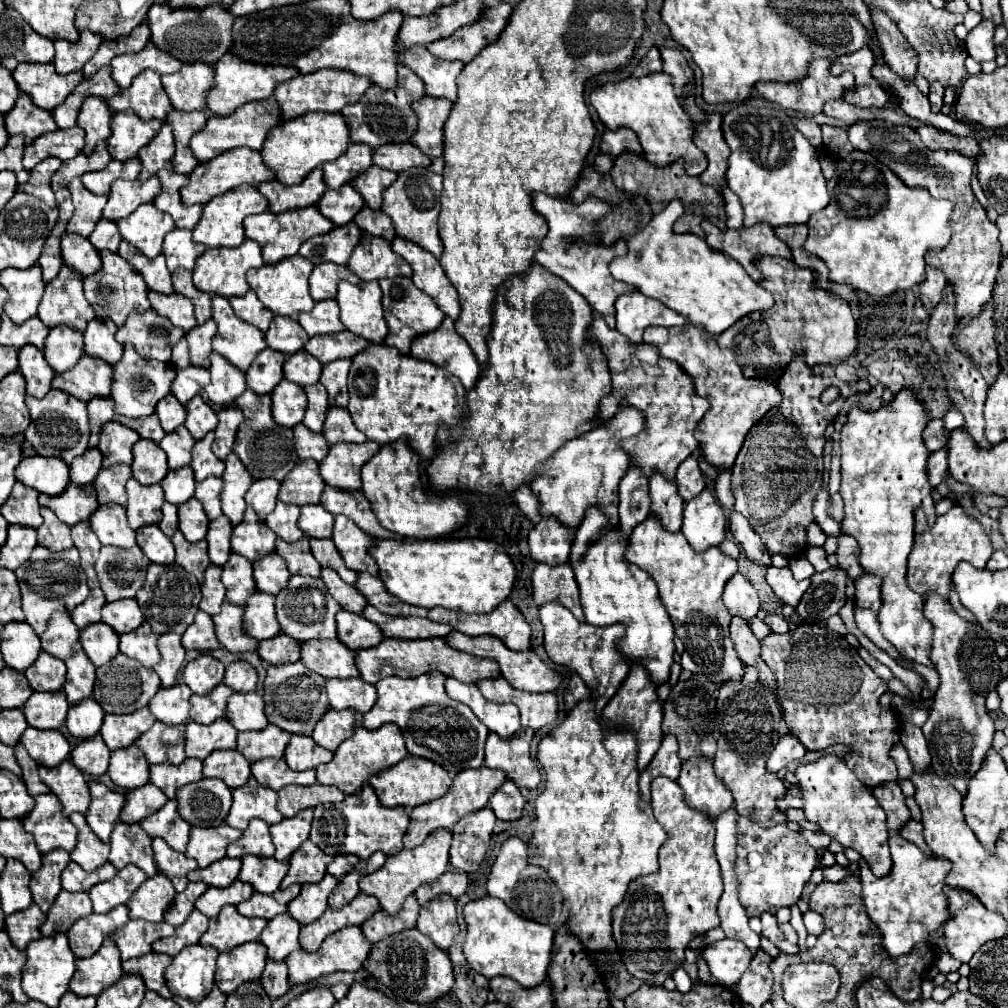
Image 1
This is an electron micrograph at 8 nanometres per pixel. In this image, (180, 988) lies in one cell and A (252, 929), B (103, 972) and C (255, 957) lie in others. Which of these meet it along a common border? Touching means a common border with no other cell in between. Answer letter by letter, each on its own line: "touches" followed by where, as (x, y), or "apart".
A: touches (209, 945)
B: apart
C: touches (216, 968)

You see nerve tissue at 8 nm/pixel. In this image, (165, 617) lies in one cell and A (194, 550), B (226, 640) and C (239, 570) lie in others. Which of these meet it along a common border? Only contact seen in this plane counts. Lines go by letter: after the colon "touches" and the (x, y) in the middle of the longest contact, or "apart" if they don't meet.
A: touches (188, 572)
B: apart
C: apart

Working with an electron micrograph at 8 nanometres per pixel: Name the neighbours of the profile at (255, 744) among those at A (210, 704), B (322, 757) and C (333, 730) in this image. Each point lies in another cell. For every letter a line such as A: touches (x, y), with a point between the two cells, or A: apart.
A: apart
B: touches (285, 746)
C: apart

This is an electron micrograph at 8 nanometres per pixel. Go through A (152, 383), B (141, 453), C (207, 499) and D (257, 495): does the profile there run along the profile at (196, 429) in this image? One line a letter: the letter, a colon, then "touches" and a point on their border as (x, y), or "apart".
A: apart
B: apart
C: apart
D: apart

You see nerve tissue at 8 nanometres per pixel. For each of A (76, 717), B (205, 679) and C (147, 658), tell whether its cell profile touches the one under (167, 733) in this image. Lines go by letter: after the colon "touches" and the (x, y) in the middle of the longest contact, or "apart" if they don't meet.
A: apart
B: apart
C: apart

